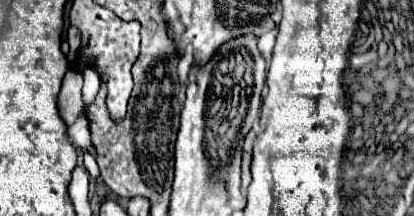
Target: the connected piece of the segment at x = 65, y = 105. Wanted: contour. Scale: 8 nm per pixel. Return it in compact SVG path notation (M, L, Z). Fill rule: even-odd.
M69 70L63 78L63 86L57 102L59 114L67 124L67 128L73 126L81 114L81 88L83 88L83 76L75 70Z

